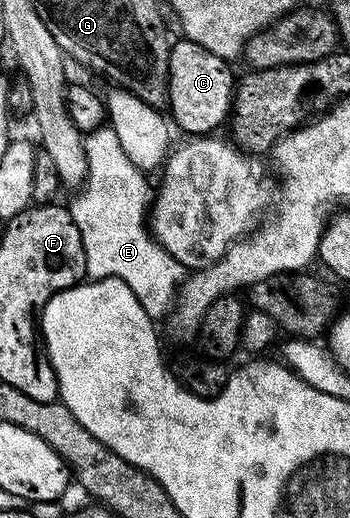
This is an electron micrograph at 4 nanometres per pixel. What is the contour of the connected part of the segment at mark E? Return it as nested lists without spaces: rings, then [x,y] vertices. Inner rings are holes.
[[[104,125],[95,128],[83,139],[83,151],[87,155],[87,177],[83,180],[81,186],[78,188],[79,196],[76,197],[72,203],[69,203],[69,210],[73,221],[77,225],[77,229],[81,233],[81,245],[85,245],[85,265],[87,266],[87,275],[95,281],[118,281],[129,285],[132,295],[137,297],[137,301],[145,309],[145,313],[152,320],[162,320],[164,316],[170,312],[178,294],[179,285],[185,278],[185,269],[173,258],[172,255],[166,251],[160,243],[157,242],[154,235],[149,230],[149,208],[153,202],[153,187],[147,184],[148,176],[144,174],[139,168],[135,167],[133,161],[125,155],[124,149],[118,143],[117,133],[114,132],[109,125]]]

